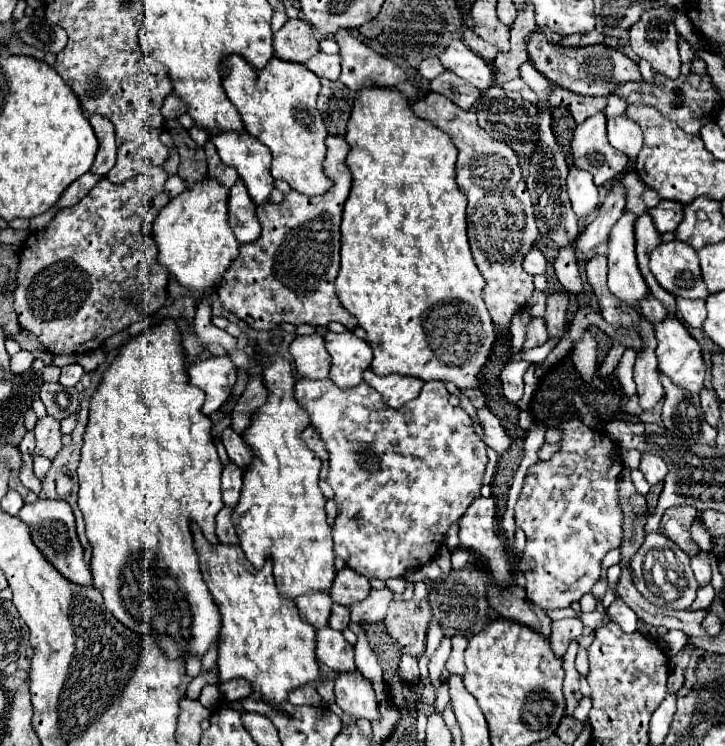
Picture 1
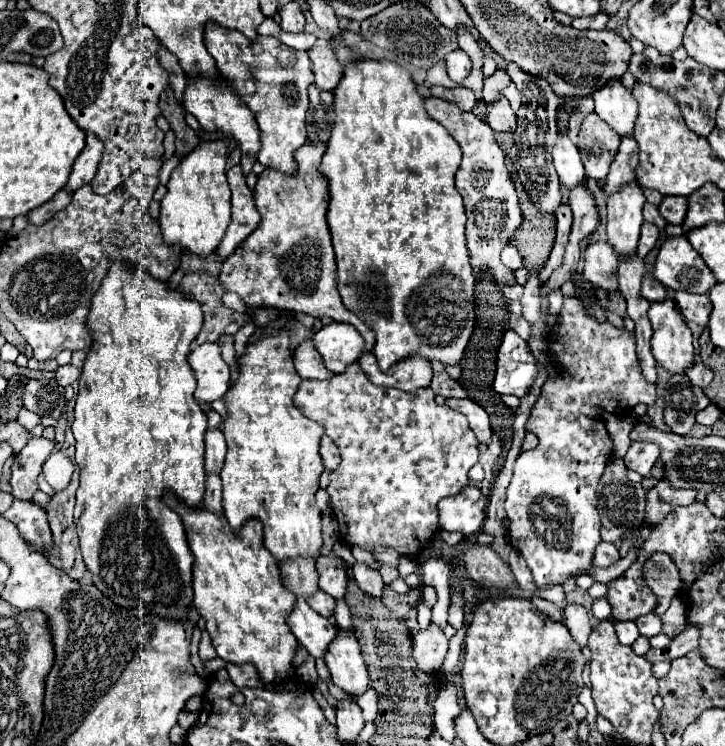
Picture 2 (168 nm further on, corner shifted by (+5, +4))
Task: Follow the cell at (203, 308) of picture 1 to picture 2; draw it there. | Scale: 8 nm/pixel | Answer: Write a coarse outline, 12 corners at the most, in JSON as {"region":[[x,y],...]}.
{"region":[[236,165],[226,173],[232,223],[216,249],[222,259],[258,227],[254,191]]}

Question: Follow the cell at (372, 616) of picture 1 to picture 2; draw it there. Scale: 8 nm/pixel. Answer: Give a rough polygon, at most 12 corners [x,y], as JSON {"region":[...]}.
{"region":[[354,563],[352,575],[358,587],[380,597],[384,581],[378,567]]}

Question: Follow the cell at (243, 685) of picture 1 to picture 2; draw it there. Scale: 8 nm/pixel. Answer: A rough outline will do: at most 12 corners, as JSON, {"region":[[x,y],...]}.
{"region":[[228,663],[226,671],[236,687],[266,687],[254,665]]}

